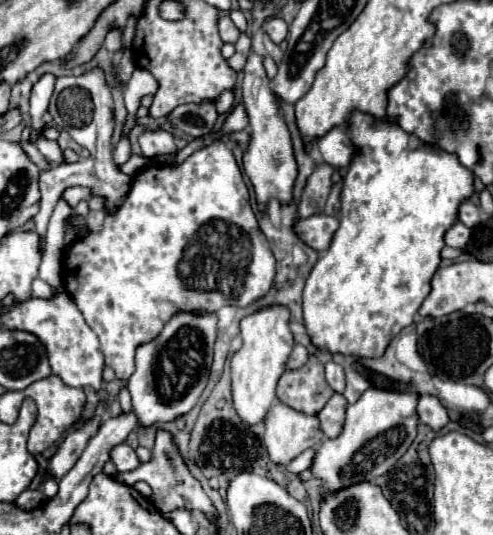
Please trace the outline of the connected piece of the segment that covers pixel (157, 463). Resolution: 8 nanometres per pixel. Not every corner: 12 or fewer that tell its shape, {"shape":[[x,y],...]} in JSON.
{"shape":[[159,431],[149,463],[117,481],[145,481],[161,511],[201,509],[217,515],[185,467],[167,431]]}

